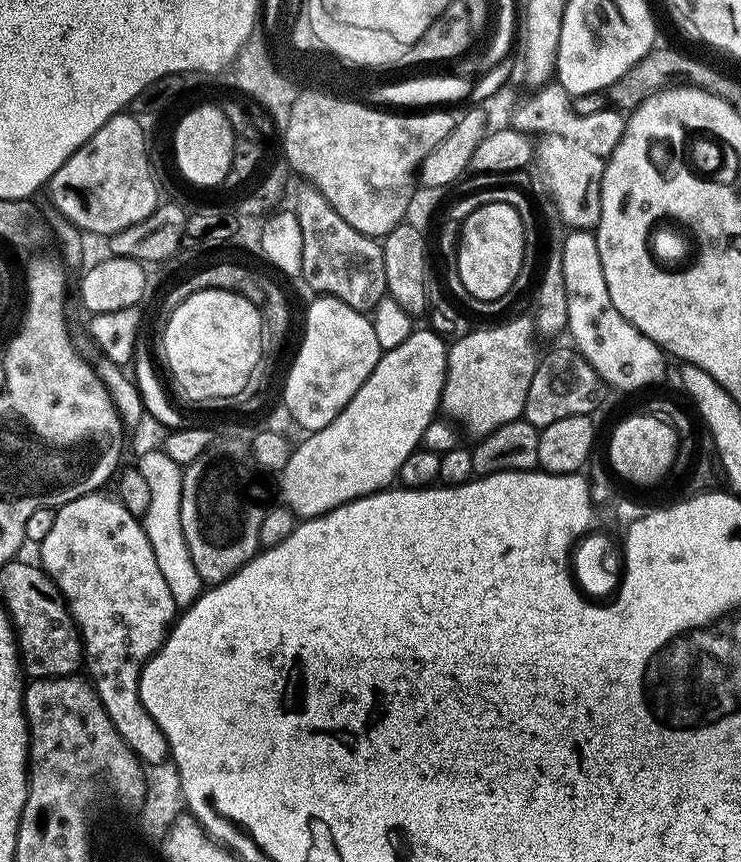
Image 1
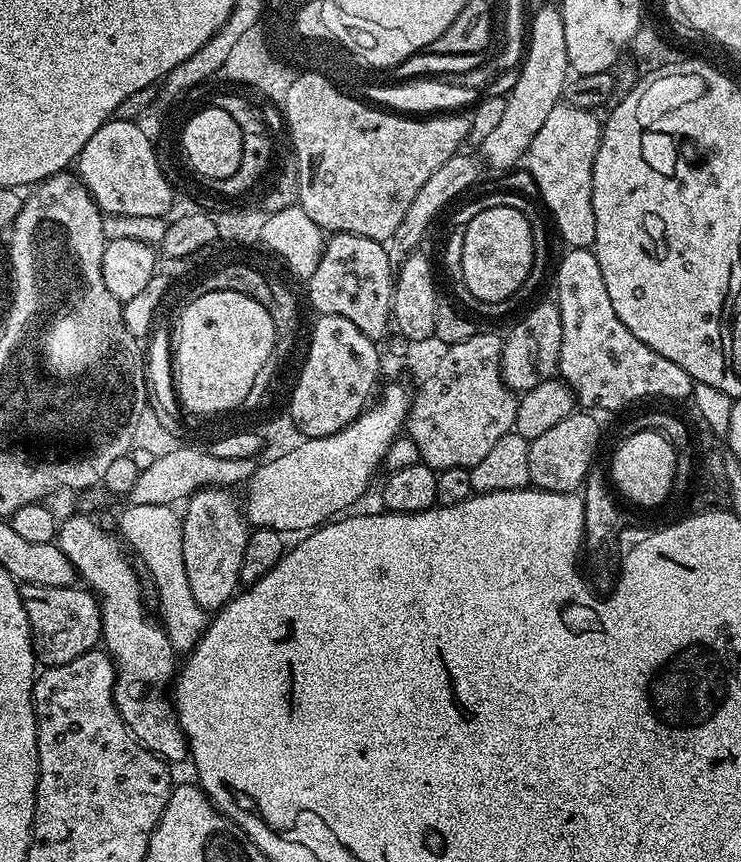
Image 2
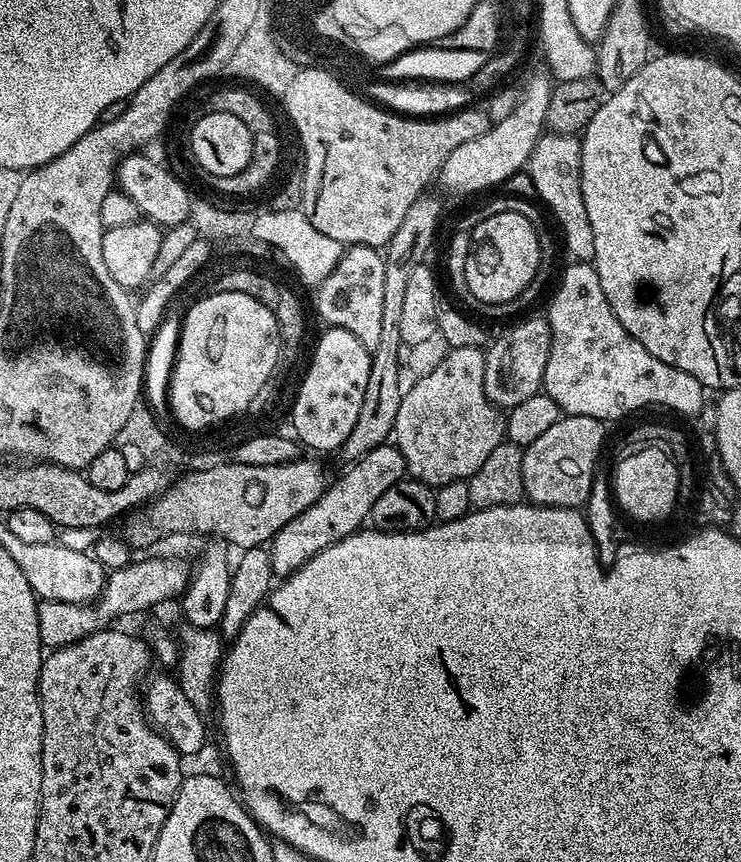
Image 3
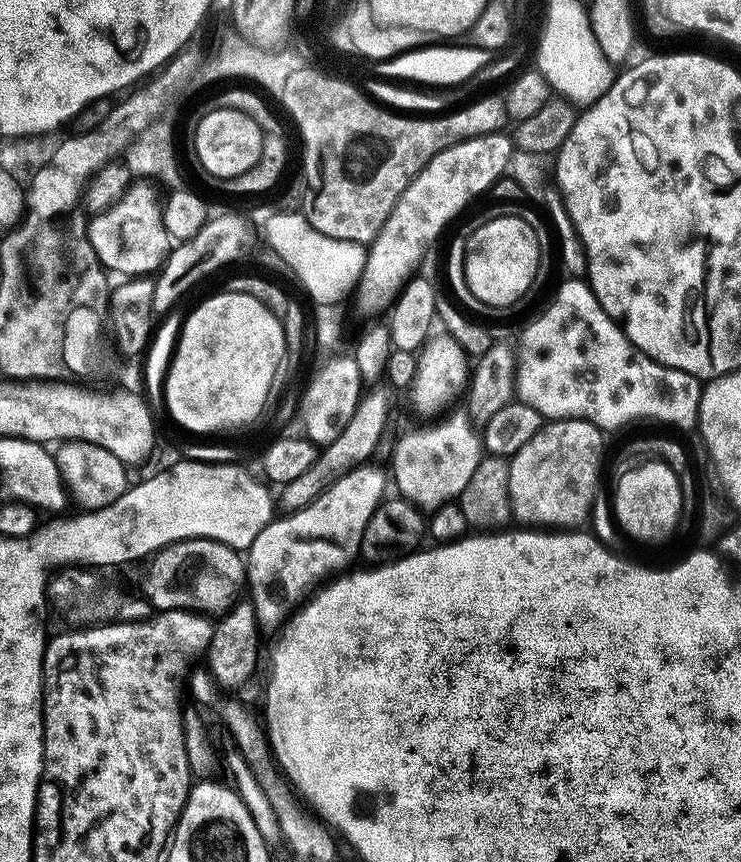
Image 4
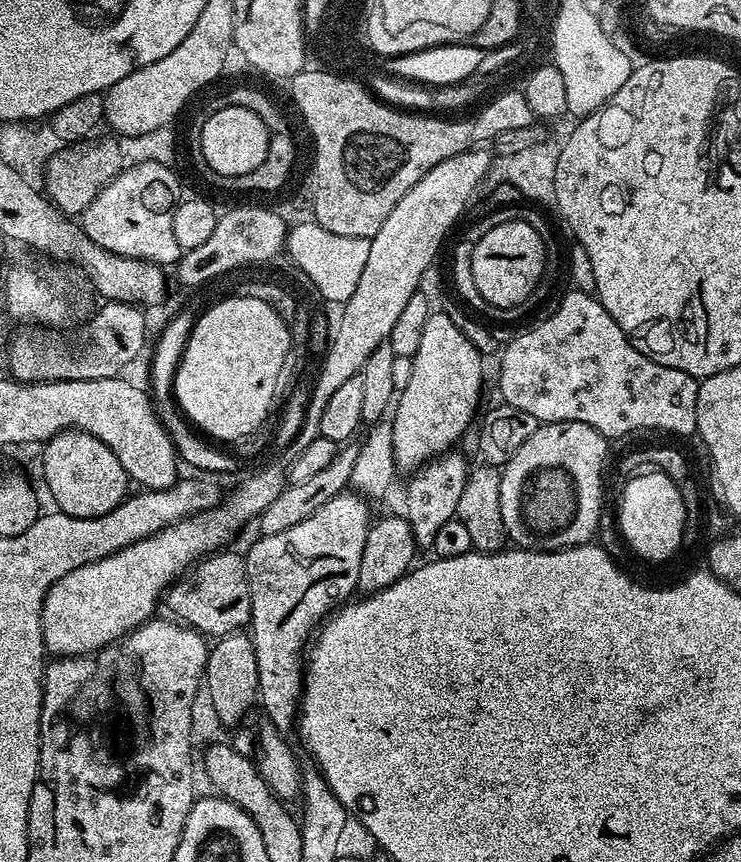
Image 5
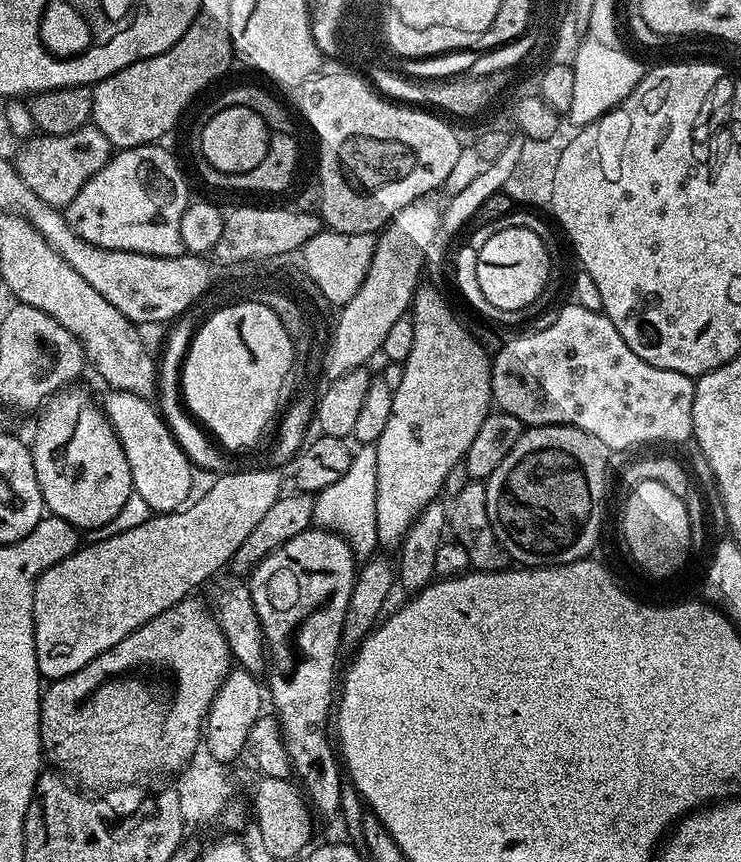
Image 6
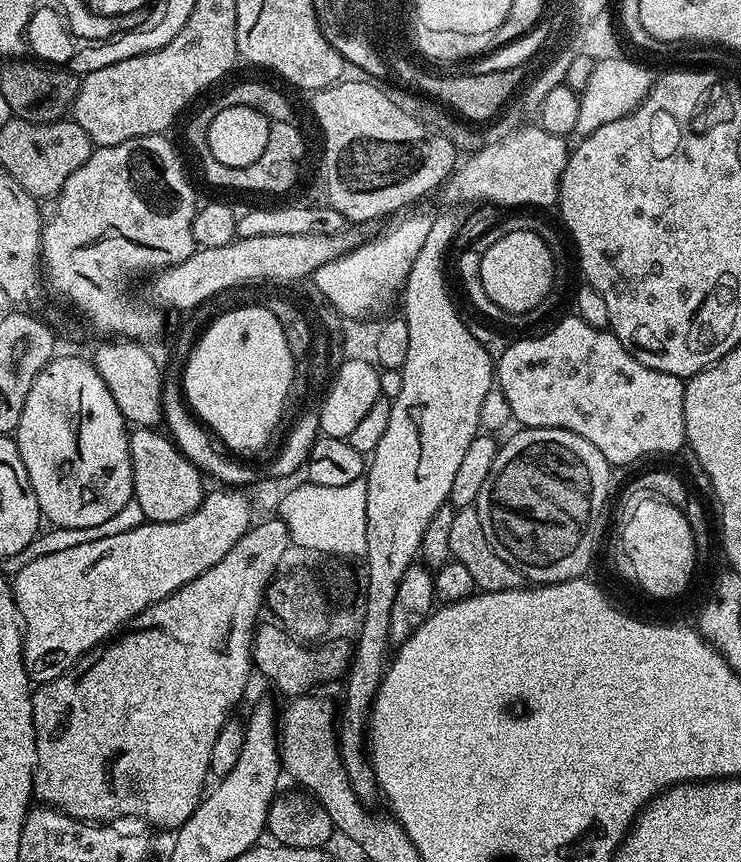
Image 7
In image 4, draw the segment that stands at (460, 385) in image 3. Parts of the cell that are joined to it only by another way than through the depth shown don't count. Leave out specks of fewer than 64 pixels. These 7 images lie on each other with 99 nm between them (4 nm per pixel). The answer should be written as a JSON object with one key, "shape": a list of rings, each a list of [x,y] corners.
{"shape":[[[464,410],[452,412],[437,424],[412,428],[397,438],[392,448],[390,480],[403,499],[421,510],[431,510],[459,501],[462,490],[466,490],[470,478],[474,478],[474,470],[478,470],[478,462],[485,455],[481,429],[472,417]]]}

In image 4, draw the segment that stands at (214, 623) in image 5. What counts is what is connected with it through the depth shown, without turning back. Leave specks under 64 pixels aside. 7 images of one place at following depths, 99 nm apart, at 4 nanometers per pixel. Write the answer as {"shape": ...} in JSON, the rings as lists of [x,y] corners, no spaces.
{"shape":[[[206,538],[174,542],[151,557],[143,568],[144,581],[139,591],[160,612],[193,610],[223,614],[237,603],[240,588],[242,592],[246,584],[245,557],[235,548]]]}

